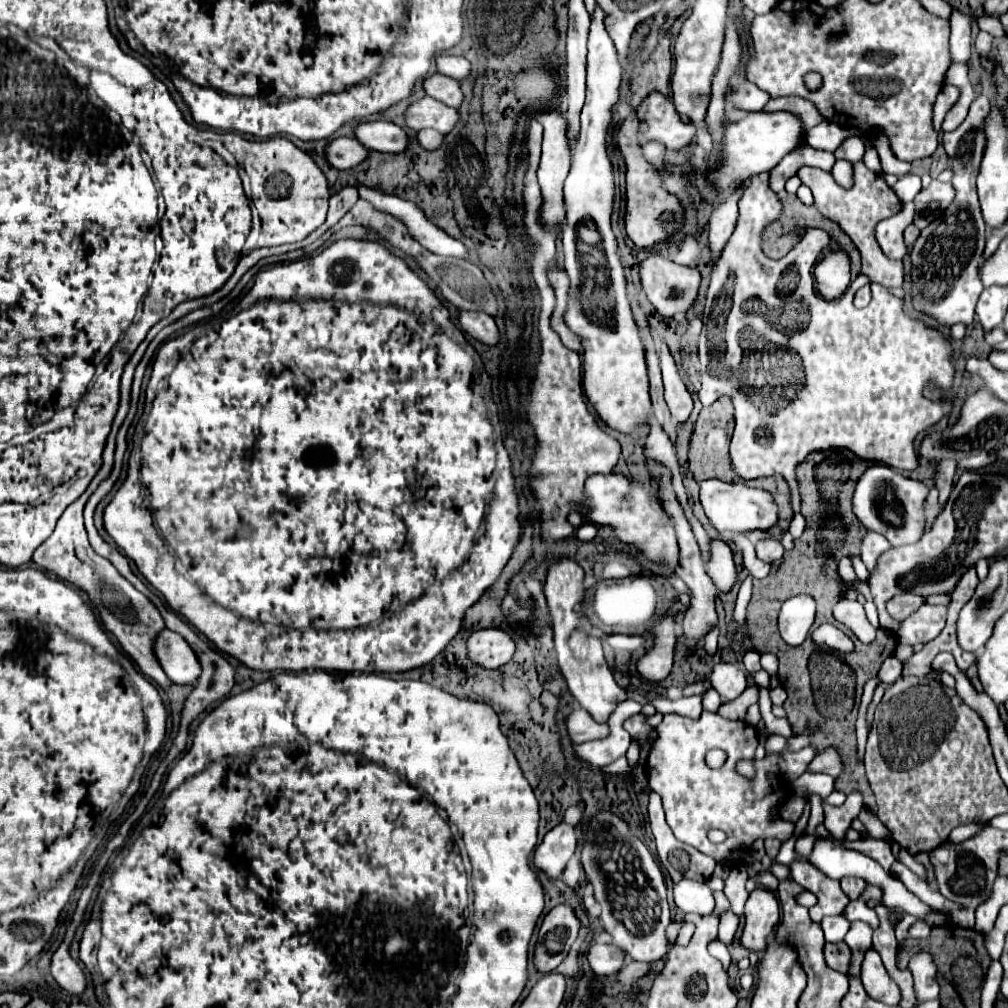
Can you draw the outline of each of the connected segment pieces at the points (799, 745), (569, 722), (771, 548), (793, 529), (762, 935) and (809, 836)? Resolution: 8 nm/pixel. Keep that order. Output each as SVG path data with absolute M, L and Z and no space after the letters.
M804 733L804 735L787 738L786 747L791 751L798 751L808 746L808 741L810 741L810 733Z
M582 707L572 709L570 717L566 717L566 729L568 729L572 743L594 741L594 739L602 739L608 735L608 725L606 723L604 725L594 723L594 719Z
M767 538L761 540L755 546L755 551L759 559L764 559L763 553L769 553L770 564L775 560L781 560L784 554L784 548L781 543L775 538Z
M795 513L794 517L792 517L792 521L790 521L790 533L794 535L794 539L796 537L800 537L803 534L806 528L806 519L803 517L801 513Z
M756 887L744 907L746 925L742 931L742 945L750 953L762 953L766 949L766 937L780 921L780 905L772 891Z
M802 833L800 837L798 837L798 841L796 841L796 855L798 857L810 857L810 853L812 853L812 847L814 847L814 841L816 841L816 837L814 837L814 833Z

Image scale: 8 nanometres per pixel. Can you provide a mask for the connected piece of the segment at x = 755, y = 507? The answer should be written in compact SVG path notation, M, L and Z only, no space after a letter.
M706 479L700 483L700 501L702 501L702 507L704 507L710 523L716 527L718 533L724 533L724 535L748 533L754 529L768 531L778 521L778 507L776 507L772 495L764 489L748 487L742 483L732 485L732 483L724 483L720 479Z

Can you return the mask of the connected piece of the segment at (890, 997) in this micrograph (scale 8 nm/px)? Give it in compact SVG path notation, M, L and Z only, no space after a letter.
M868 949L864 955L862 985L864 985L866 993L876 1001L882 1001L886 1005L898 1005L898 1001L900 1001L900 989L888 977L888 973L880 961L880 955L874 949Z

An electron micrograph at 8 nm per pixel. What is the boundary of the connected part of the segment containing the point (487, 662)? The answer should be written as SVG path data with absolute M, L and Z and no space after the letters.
M480 629L468 637L466 649L474 665L492 671L504 667L512 659L514 641L500 629Z

